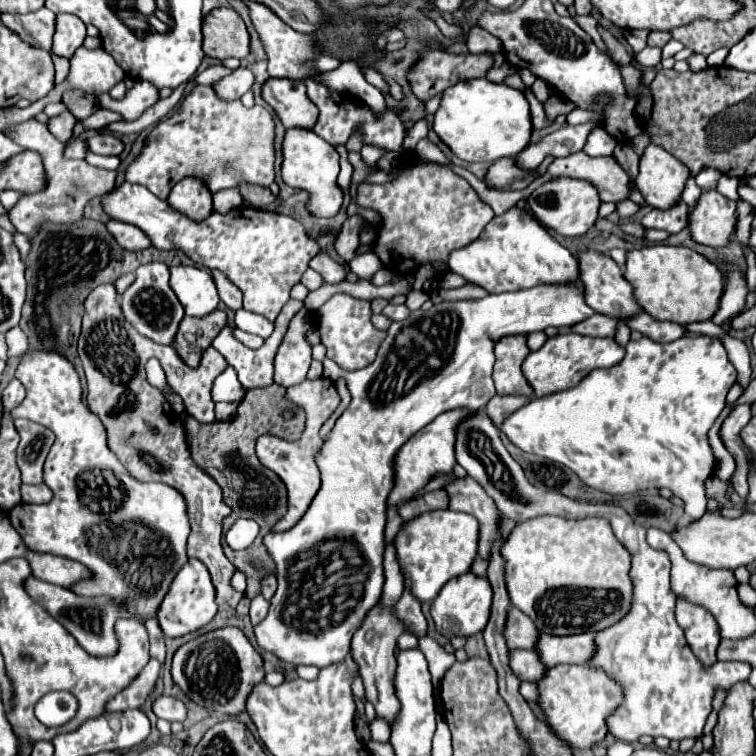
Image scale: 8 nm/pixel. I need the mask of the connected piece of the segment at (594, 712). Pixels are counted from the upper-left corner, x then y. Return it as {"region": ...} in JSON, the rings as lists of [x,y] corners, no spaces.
{"region":[[[553,666],[541,680],[537,680],[537,704],[553,734],[563,740],[571,750],[587,750],[607,736],[605,718],[623,700],[621,688],[603,670],[587,666]]]}

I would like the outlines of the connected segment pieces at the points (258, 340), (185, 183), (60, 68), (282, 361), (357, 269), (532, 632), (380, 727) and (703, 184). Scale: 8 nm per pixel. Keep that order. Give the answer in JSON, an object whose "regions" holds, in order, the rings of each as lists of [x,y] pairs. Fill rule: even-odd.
{"regions":[[[[235,328],[235,338],[252,349],[257,349],[264,343],[264,340],[261,337],[243,332],[242,330],[239,330],[239,328]],[[237,334],[239,334],[239,336],[237,336]]],[[[183,178],[181,182],[177,182],[177,186],[173,186],[167,202],[187,214],[193,220],[201,220],[207,218],[213,212],[213,196],[209,194],[209,190],[205,190],[205,186],[201,186],[201,180],[197,178]]],[[[53,56],[53,62],[55,62],[55,70],[57,70],[55,82],[61,84],[61,82],[65,82],[65,78],[67,78],[67,74],[69,74],[69,60],[59,58],[59,56]]],[[[303,308],[289,324],[289,332],[275,356],[275,382],[289,388],[301,384],[311,364],[311,346],[305,342],[305,332],[311,328],[311,314]]],[[[367,253],[351,260],[349,268],[358,278],[369,281],[371,276],[382,268],[382,263],[374,253]]],[[[509,608],[509,618],[505,620],[505,640],[509,648],[525,648],[533,650],[537,642],[537,628],[535,624],[517,608]]],[[[375,718],[373,724],[369,726],[371,728],[371,740],[377,740],[377,742],[387,742],[389,740],[389,724],[383,720],[383,718]]],[[[703,170],[703,172],[699,172],[695,176],[695,182],[697,182],[697,186],[701,190],[713,190],[713,188],[717,188],[719,178],[721,178],[721,172],[717,172],[717,170]]]]}

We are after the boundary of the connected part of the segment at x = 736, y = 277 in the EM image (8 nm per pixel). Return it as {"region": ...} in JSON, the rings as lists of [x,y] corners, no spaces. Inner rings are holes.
{"region":[[[731,266],[727,270],[727,288],[723,292],[723,298],[721,298],[721,306],[719,310],[715,312],[715,316],[711,318],[715,324],[723,322],[725,318],[729,316],[735,316],[743,306],[745,306],[745,296],[747,296],[749,290],[747,284],[745,284],[745,278],[743,274],[739,272],[739,268]]]}

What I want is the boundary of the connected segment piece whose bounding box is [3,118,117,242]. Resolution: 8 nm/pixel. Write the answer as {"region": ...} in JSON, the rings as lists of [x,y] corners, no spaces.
{"region":[[[27,120],[21,124],[13,124],[7,126],[3,130],[3,134],[7,138],[11,138],[15,144],[25,144],[25,148],[29,150],[37,150],[43,156],[45,162],[45,170],[49,176],[49,184],[41,194],[33,194],[33,196],[21,196],[17,200],[17,204],[9,210],[9,220],[13,222],[13,226],[17,228],[17,232],[25,234],[27,240],[31,242],[39,232],[43,222],[59,222],[59,224],[79,224],[83,218],[83,208],[89,202],[89,198],[95,196],[105,196],[109,190],[115,188],[115,178],[117,172],[109,172],[103,168],[95,168],[91,164],[87,164],[85,160],[69,160],[65,156],[65,148],[61,142],[57,142],[45,124],[37,122],[37,120]]]}

